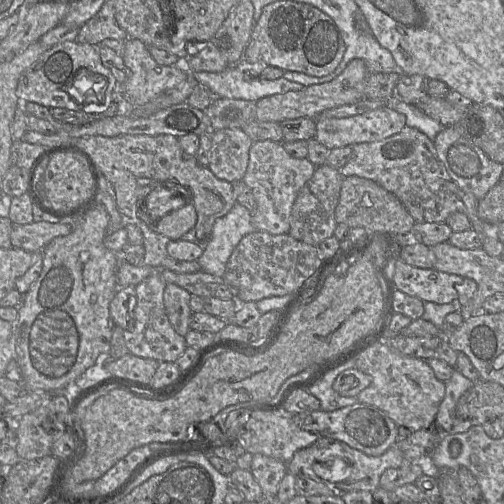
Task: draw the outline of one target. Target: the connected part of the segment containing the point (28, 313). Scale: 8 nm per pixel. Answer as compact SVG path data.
M98 203L83 218L75 220L74 229L69 235L54 239L42 250L42 272L23 296L14 323L14 355L25 390L45 392L66 387L109 355L115 326L110 303L118 290L116 272L120 263L120 255L104 245L109 223L110 216L105 206Z

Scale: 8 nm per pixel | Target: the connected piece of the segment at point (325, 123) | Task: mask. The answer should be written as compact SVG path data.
M390 107L368 110L345 118L315 120L315 139L329 150L380 141L399 133L406 126L405 115Z

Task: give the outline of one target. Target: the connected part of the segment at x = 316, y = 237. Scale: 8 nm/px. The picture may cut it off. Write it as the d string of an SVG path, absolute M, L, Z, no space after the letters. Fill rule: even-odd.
M327 164L315 168L312 177L304 184L294 201L290 215L289 235L298 241L316 247L334 235L337 222L335 209L339 201L341 184L345 177Z

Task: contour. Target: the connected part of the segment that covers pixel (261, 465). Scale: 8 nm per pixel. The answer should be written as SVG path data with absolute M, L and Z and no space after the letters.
M252 454L250 472L262 488L263 494L277 495L279 484L287 474L286 464L262 454Z

